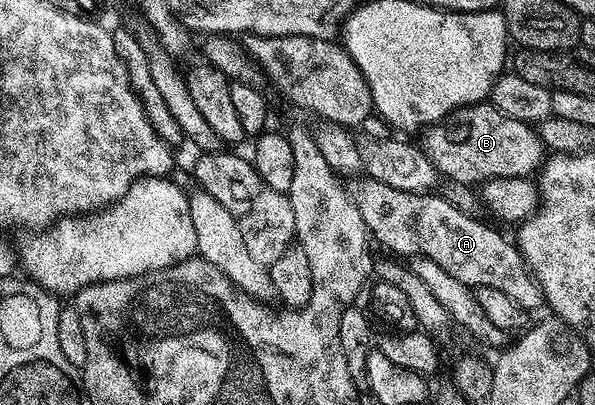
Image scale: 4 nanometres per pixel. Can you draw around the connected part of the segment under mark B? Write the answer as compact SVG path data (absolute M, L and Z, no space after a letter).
M492 102L457 108L444 120L424 129L424 136L425 153L438 173L446 181L474 186L495 178L532 177L547 156L547 149L534 125L519 122L519 118L507 118L507 114L499 111Z

